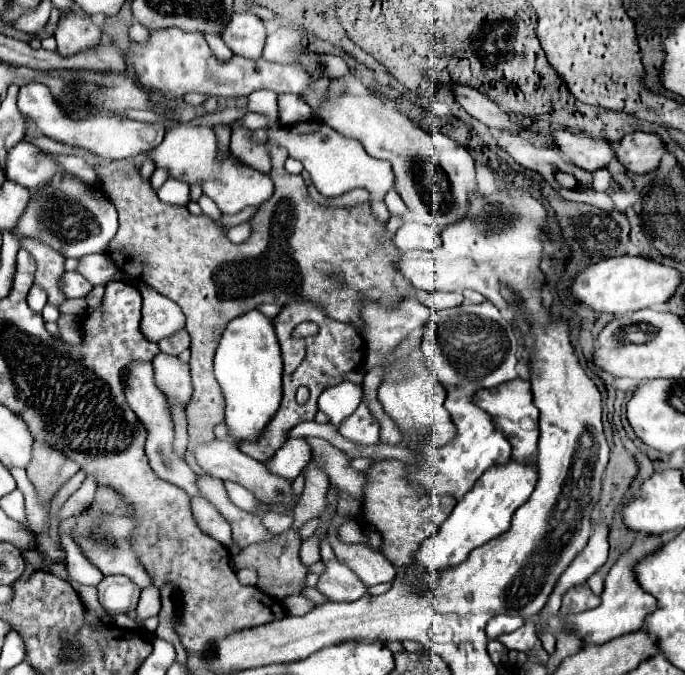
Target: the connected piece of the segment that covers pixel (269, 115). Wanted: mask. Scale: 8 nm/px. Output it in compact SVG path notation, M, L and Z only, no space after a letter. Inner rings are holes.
M253 92L247 98L247 112L263 114L269 120L269 126L279 126L277 116L277 94L275 92Z

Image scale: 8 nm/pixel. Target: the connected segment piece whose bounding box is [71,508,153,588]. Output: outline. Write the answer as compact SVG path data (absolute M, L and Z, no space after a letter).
M87 508L77 516L77 526L73 528L71 536L81 546L83 554L105 574L123 574L129 576L139 588L147 588L153 584L151 576L135 556L129 538L133 534L133 520L127 516L115 516L115 514L99 514L95 508Z

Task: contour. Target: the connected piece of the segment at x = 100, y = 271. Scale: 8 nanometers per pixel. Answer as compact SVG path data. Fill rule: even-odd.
M89 254L79 260L77 272L85 276L93 286L105 286L107 282L111 282L111 276L119 270L115 268L115 264L111 264L111 258L107 258L105 254Z

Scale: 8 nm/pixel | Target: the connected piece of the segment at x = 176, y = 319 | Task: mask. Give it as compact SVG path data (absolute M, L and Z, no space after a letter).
M139 282L137 288L143 296L141 332L147 336L147 340L159 342L185 328L185 316L175 302L169 302L165 296L143 282Z

